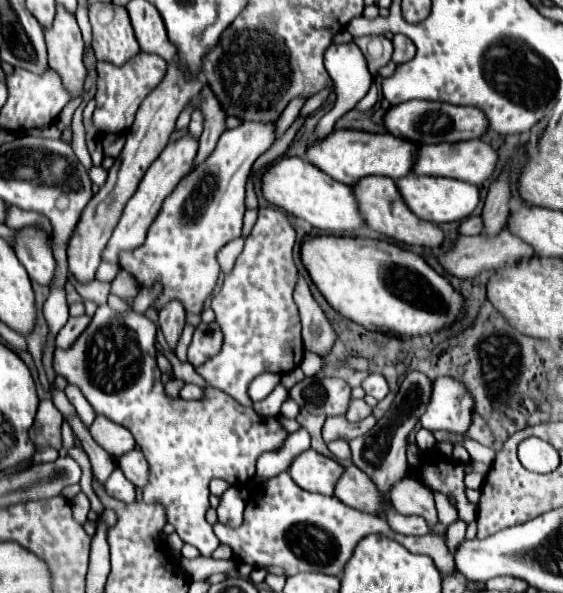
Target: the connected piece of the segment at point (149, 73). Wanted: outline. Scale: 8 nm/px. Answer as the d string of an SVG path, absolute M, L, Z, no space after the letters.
M140 53L132 63L124 67L112 67L110 63L98 63L98 91L96 91L96 111L92 115L92 125L98 133L124 133L132 127L140 103L160 85L166 75L168 63L158 55Z

